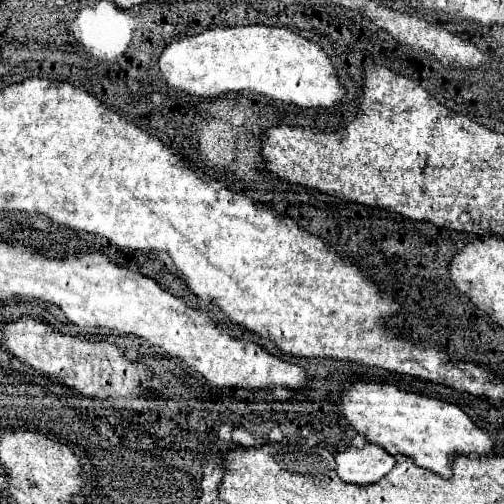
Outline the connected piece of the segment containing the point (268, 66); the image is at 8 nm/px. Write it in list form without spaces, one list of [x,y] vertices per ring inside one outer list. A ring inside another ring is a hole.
[[[247,25],[247,27],[225,27],[203,31],[193,37],[173,41],[165,47],[159,57],[159,79],[167,83],[169,89],[197,95],[197,97],[217,97],[227,93],[249,91],[275,101],[295,105],[299,109],[331,109],[341,103],[347,95],[347,87],[341,83],[337,69],[329,55],[313,41],[293,33],[285,27],[265,27],[265,25]]]

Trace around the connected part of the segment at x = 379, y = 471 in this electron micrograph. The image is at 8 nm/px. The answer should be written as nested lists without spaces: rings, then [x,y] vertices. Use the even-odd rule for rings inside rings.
[[[367,443],[365,447],[347,447],[335,455],[337,475],[345,483],[373,485],[381,481],[395,465],[395,457]]]

